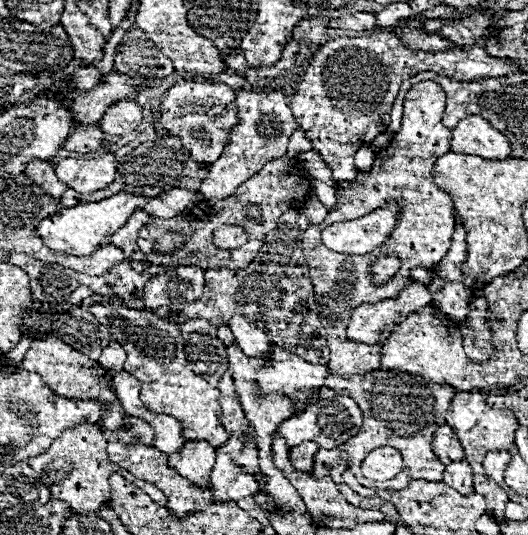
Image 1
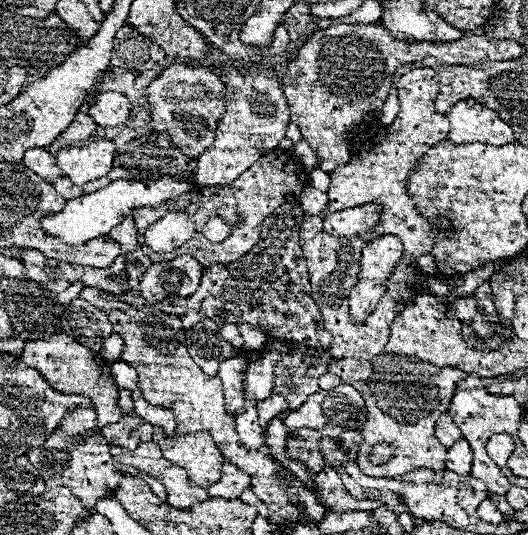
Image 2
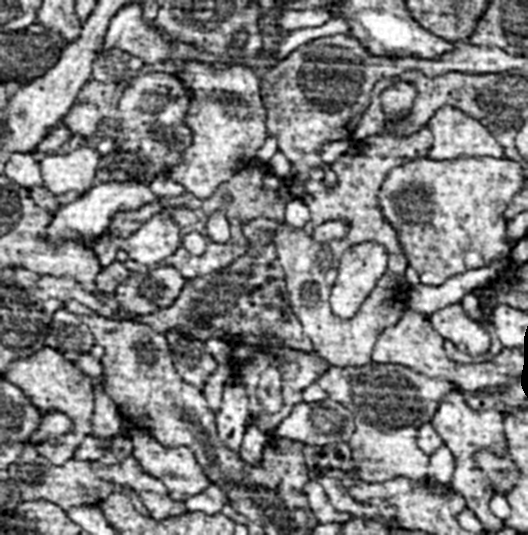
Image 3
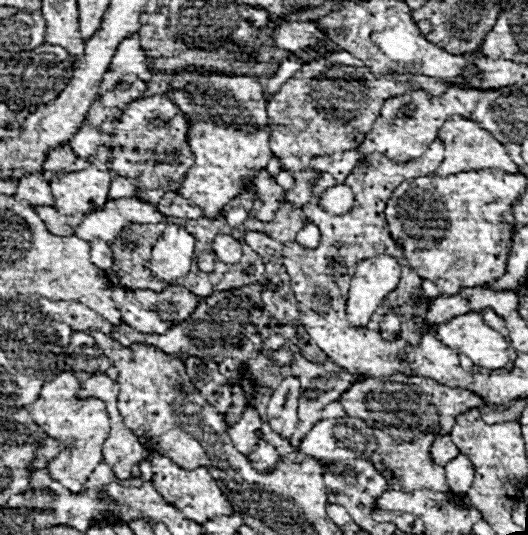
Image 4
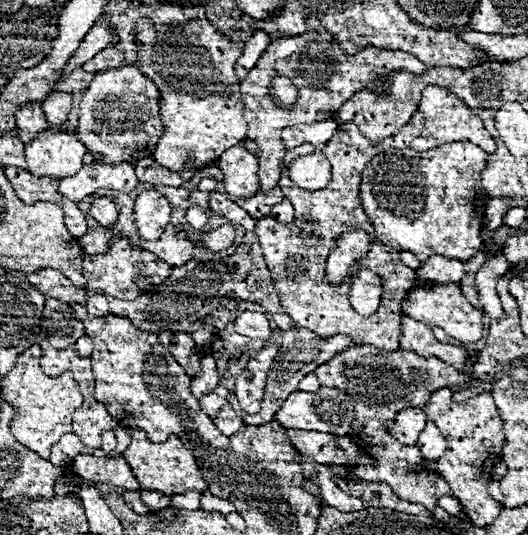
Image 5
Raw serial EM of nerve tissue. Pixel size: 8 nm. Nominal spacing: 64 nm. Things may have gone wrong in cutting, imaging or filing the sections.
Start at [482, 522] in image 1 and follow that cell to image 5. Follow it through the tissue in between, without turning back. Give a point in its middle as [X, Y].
[448, 504]

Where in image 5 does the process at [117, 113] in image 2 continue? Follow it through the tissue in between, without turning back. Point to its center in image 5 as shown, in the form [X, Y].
[57, 107]

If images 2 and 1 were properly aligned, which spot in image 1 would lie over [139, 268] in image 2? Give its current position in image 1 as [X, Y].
[140, 278]

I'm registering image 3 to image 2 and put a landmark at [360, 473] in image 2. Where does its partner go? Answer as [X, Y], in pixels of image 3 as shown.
[342, 483]

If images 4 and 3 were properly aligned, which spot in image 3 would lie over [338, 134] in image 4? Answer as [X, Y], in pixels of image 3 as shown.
[329, 119]

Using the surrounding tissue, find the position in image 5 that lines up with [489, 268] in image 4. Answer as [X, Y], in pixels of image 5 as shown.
[464, 241]

